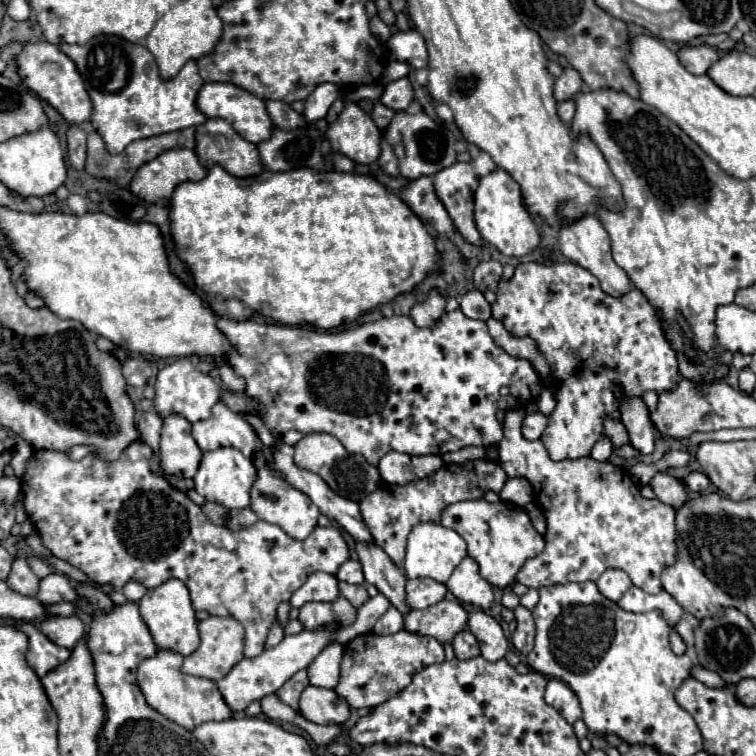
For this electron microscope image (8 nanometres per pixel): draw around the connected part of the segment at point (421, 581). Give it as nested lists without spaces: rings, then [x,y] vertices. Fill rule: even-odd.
[[[414,578],[406,582],[406,604],[410,608],[426,608],[440,602],[446,594],[446,586],[432,578]]]

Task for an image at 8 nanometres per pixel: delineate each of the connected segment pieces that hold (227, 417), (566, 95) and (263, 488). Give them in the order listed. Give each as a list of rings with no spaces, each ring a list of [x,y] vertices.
[[[222,402],[214,404],[212,416],[208,420],[192,424],[192,436],[204,452],[222,446],[234,446],[242,450],[246,458],[252,458],[258,446],[258,436],[254,428],[242,416],[228,410]]]
[[[568,66],[568,68],[562,72],[562,76],[556,78],[556,82],[554,82],[554,96],[556,96],[556,100],[562,102],[562,100],[574,98],[574,96],[580,92],[582,84],[584,84],[584,82],[582,82],[578,70],[574,70],[572,66]]]
[[[266,462],[258,464],[258,478],[256,478],[256,482],[254,482],[250,508],[256,512],[256,516],[258,516],[260,520],[280,526],[288,536],[292,536],[292,538],[296,538],[296,540],[308,538],[310,532],[316,528],[318,516],[320,516],[318,506],[314,506],[312,500],[310,500],[306,494],[302,494],[300,490],[292,488],[284,478],[276,476],[276,474],[268,468]]]

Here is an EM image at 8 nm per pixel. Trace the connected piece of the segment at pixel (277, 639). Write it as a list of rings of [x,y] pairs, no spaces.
[[[274,622],[274,624],[272,624],[272,628],[270,628],[270,632],[268,632],[268,638],[266,638],[264,648],[268,650],[268,648],[278,646],[278,644],[282,642],[282,638],[284,638],[284,630],[282,630],[282,626],[280,626],[278,622]]]

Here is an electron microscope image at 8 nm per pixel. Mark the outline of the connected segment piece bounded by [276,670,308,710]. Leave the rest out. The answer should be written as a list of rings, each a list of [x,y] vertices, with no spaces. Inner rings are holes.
[[[300,670],[300,672],[296,672],[290,680],[286,680],[284,686],[282,686],[276,694],[280,696],[280,700],[282,700],[284,704],[288,704],[288,706],[292,706],[294,710],[298,710],[298,696],[300,696],[300,692],[302,692],[306,686],[308,686],[308,674],[306,674],[306,670]]]

